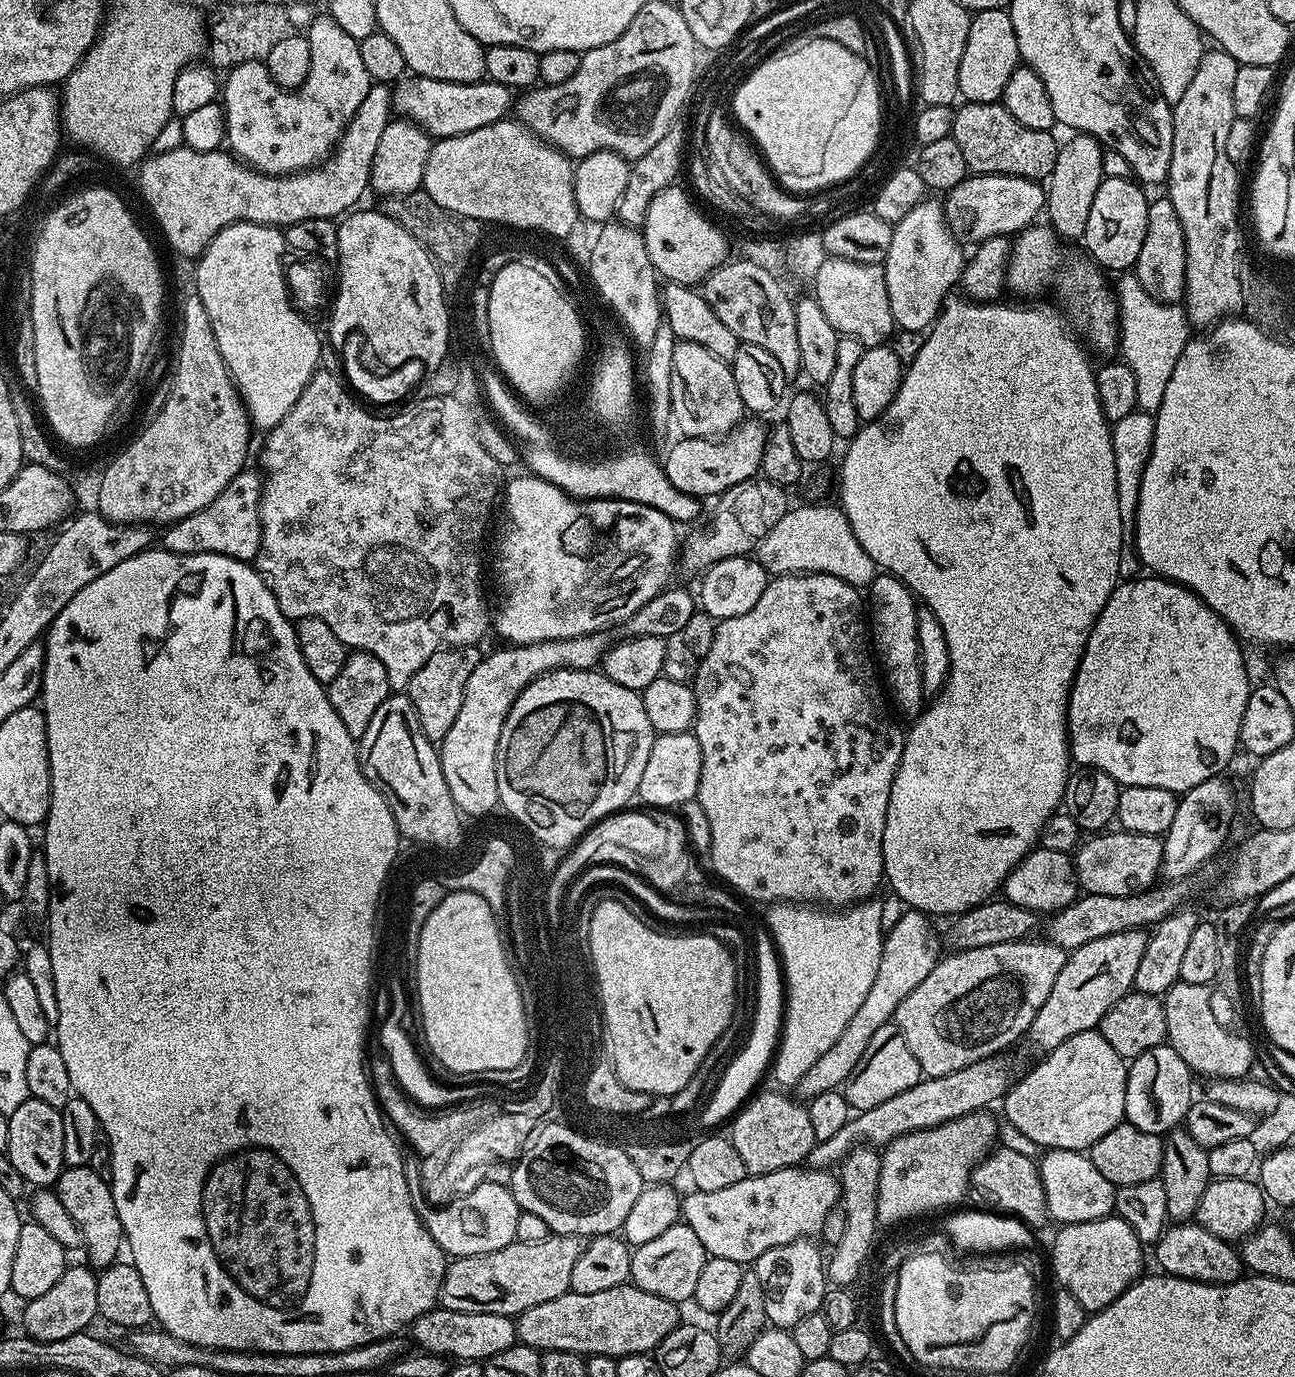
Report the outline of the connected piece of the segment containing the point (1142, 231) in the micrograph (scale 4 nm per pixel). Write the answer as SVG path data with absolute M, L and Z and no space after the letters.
M1105 176L1098 186L1098 194L1094 194L1094 206L1090 206L1090 218L1086 218L1082 244L1088 247L1089 254L1093 256L1091 259L1105 273L1123 274L1135 269L1142 242L1146 238L1146 214L1150 203L1143 191L1145 189L1135 179Z

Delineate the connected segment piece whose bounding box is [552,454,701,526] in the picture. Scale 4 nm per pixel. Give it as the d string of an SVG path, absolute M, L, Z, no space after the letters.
M628 455L626 460L609 460L609 458L594 458L592 461L574 458L568 463L568 468L562 468L562 480L552 483L558 486L570 497L577 500L599 500L611 498L613 500L629 500L650 506L654 510L662 510L677 525L691 525L700 512L701 501L690 494L682 494L666 478L664 465L655 455L647 457Z

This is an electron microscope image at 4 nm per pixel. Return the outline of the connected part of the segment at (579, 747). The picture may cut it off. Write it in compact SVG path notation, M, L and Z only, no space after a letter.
M560 668L557 672L548 672L540 676L537 680L531 680L518 694L514 706L510 706L510 714L506 714L506 722L502 726L502 738L498 738L498 758L496 759L496 773L498 774L498 794L500 795L498 804L502 809L508 811L508 816L514 820L520 817L527 824L524 830L527 835L537 836L541 845L569 849L593 824L600 820L605 820L621 810L627 809L628 804L639 793L642 782L642 770L646 770L646 758L650 758L652 744L656 741L657 733L652 731L650 718L646 718L646 706L644 697L639 692L630 690L626 686L618 686L618 682L610 682L603 671L589 670L587 668Z

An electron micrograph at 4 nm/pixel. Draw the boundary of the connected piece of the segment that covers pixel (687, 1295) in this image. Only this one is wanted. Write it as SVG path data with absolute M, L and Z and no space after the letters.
M677 1222L651 1242L635 1245L630 1280L642 1290L646 1290L646 1294L658 1294L658 1298L666 1298L680 1306L683 1305L683 1300L691 1301L695 1297L702 1266L709 1258L698 1234L694 1234L688 1224Z

